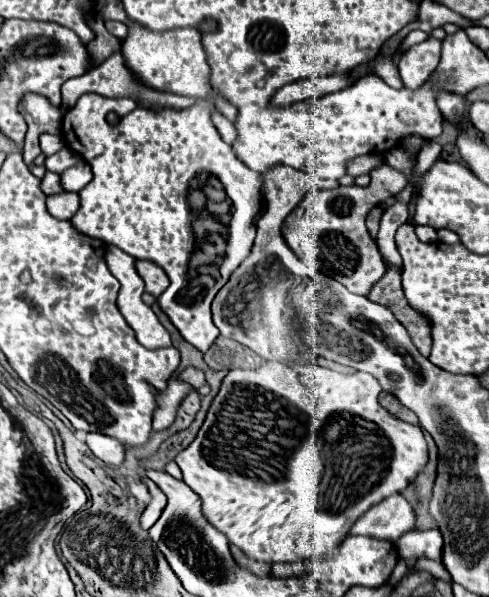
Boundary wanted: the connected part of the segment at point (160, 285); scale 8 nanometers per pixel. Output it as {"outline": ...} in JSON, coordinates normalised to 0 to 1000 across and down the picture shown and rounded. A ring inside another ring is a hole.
{"outline":[[[278,436],[278,452],[299,476],[299,489],[307,489],[315,499],[323,499],[344,482],[344,462],[323,442],[303,436]]]}

